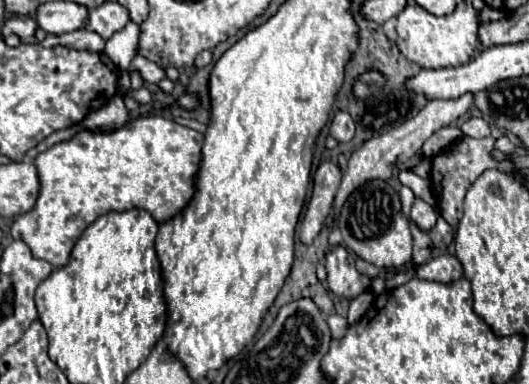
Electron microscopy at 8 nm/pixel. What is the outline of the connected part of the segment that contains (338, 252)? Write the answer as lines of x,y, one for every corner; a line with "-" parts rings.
342,245
332,247
330,253
326,255
326,271
328,287
334,295
354,299
370,287
370,279
356,271
352,253

